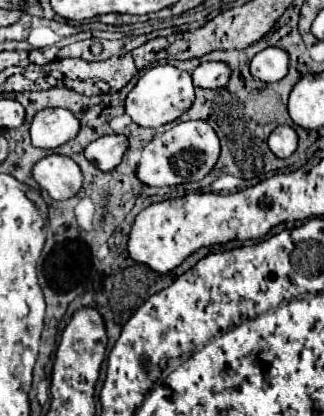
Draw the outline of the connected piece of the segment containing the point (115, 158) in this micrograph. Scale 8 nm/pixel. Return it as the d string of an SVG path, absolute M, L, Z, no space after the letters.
M103 135L95 141L91 141L87 147L85 147L85 157L101 171L111 171L115 169L121 159L123 159L123 153L127 151L129 147L129 141L127 137L123 135Z

